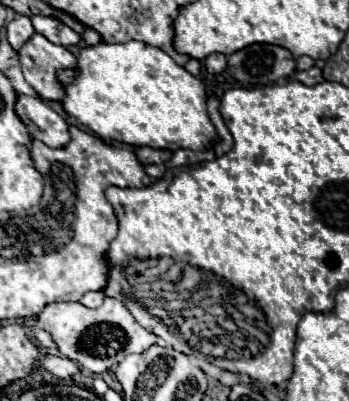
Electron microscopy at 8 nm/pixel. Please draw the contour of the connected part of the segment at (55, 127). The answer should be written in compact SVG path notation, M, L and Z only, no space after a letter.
M20 95L16 103L18 117L26 123L30 135L48 147L62 149L70 143L70 131L64 117L60 117L52 107L40 99Z

